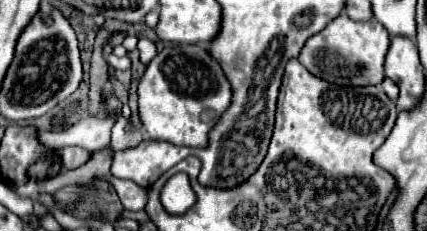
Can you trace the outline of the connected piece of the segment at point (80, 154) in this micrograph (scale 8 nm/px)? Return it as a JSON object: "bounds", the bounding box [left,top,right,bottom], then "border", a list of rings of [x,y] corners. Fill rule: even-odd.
{"bounds":[58,146,90,170],"border":[[[68,146],[68,148],[60,148],[58,150],[58,156],[62,160],[62,166],[66,170],[74,170],[82,164],[86,164],[90,160],[90,152],[80,148],[80,146]]]}

